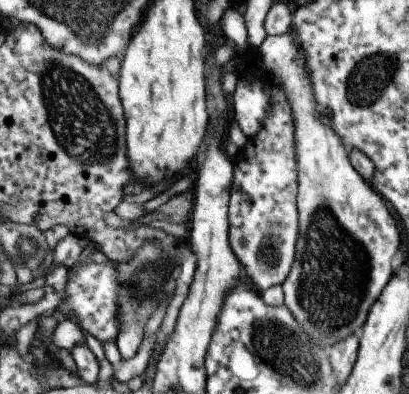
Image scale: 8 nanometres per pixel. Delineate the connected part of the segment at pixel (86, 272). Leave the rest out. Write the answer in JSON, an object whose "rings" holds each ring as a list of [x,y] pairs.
{"rings":[[[92,258],[88,264],[77,268],[76,273],[69,275],[66,286],[66,299],[59,308],[67,315],[75,313],[79,324],[100,343],[116,340],[120,333],[119,291],[121,283],[117,272],[118,262],[96,263]]]}

